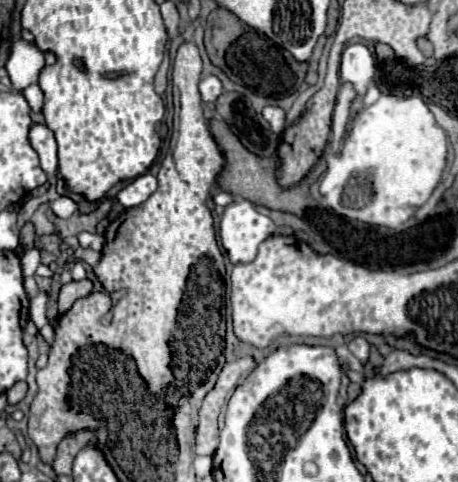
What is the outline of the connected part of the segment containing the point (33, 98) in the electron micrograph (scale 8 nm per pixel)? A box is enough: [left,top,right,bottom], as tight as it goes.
[22,85,44,113]

